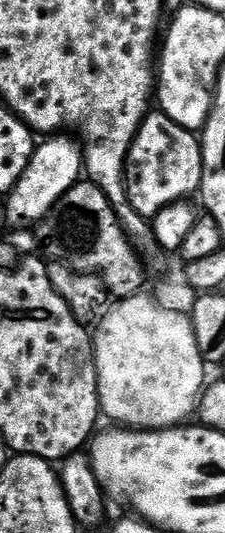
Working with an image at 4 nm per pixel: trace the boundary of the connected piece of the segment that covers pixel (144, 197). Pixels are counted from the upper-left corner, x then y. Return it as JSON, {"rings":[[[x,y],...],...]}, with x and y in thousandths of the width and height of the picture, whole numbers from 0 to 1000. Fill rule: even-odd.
{"rings":[[[658,212],[564,281],[564,370],[618,403],[658,415],[684,413],[689,402],[747,388],[756,381],[818,375],[880,360],[898,315],[902,278],[889,255],[787,235],[747,216]]]}

